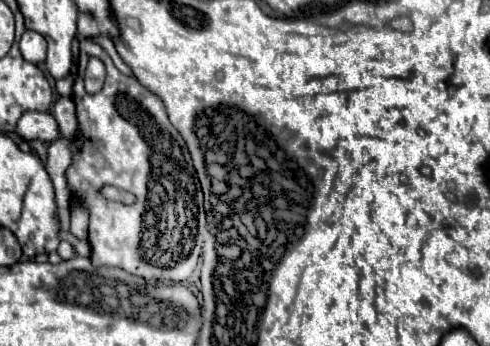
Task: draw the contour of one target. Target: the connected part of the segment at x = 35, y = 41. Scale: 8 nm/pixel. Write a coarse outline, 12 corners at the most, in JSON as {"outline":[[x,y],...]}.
{"outline":[[25,30],[19,48],[23,58],[33,64],[47,56],[45,38]]}

